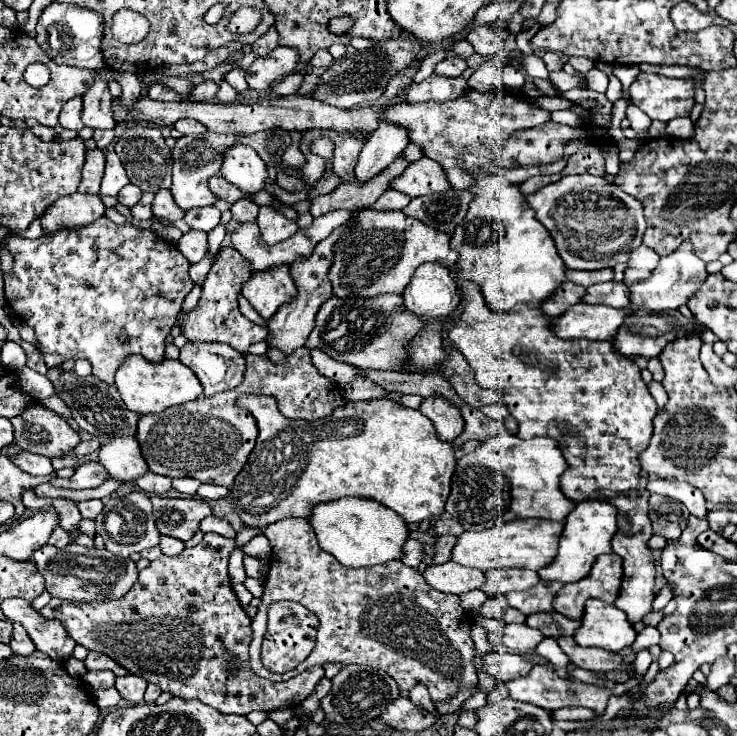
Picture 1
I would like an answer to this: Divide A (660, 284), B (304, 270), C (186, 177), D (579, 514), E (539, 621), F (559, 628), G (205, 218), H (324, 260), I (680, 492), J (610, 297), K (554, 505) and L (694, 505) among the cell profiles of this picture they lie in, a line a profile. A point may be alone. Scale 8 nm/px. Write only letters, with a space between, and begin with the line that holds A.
A
B H
C
D
E F
G
I L
J
K

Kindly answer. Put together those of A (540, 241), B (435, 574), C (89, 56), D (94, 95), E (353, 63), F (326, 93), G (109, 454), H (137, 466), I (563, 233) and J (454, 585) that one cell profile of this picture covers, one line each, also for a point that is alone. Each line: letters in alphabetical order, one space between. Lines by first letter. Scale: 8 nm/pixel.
A
B J
C
D
E F
G H
I

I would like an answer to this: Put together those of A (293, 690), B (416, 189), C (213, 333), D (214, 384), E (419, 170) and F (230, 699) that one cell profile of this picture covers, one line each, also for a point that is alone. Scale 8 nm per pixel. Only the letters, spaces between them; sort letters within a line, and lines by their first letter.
A F
B E
C
D

